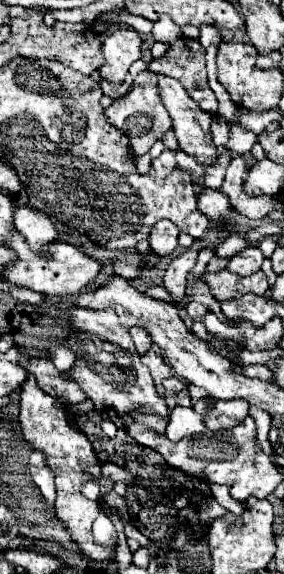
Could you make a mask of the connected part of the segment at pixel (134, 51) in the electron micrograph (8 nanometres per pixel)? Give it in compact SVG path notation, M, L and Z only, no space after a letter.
M130 28L112 30L110 36L106 38L106 44L102 44L104 64L98 68L98 76L114 86L122 84L130 64L142 58L140 42L142 42L140 34Z

